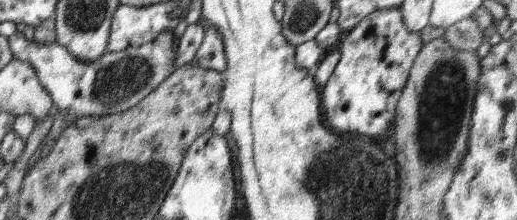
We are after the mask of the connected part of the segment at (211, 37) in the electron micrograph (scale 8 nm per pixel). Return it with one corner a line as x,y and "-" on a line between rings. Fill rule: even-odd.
206,25
204,39
191,62
196,63
204,70
212,69
222,73
226,72
224,42
216,26

